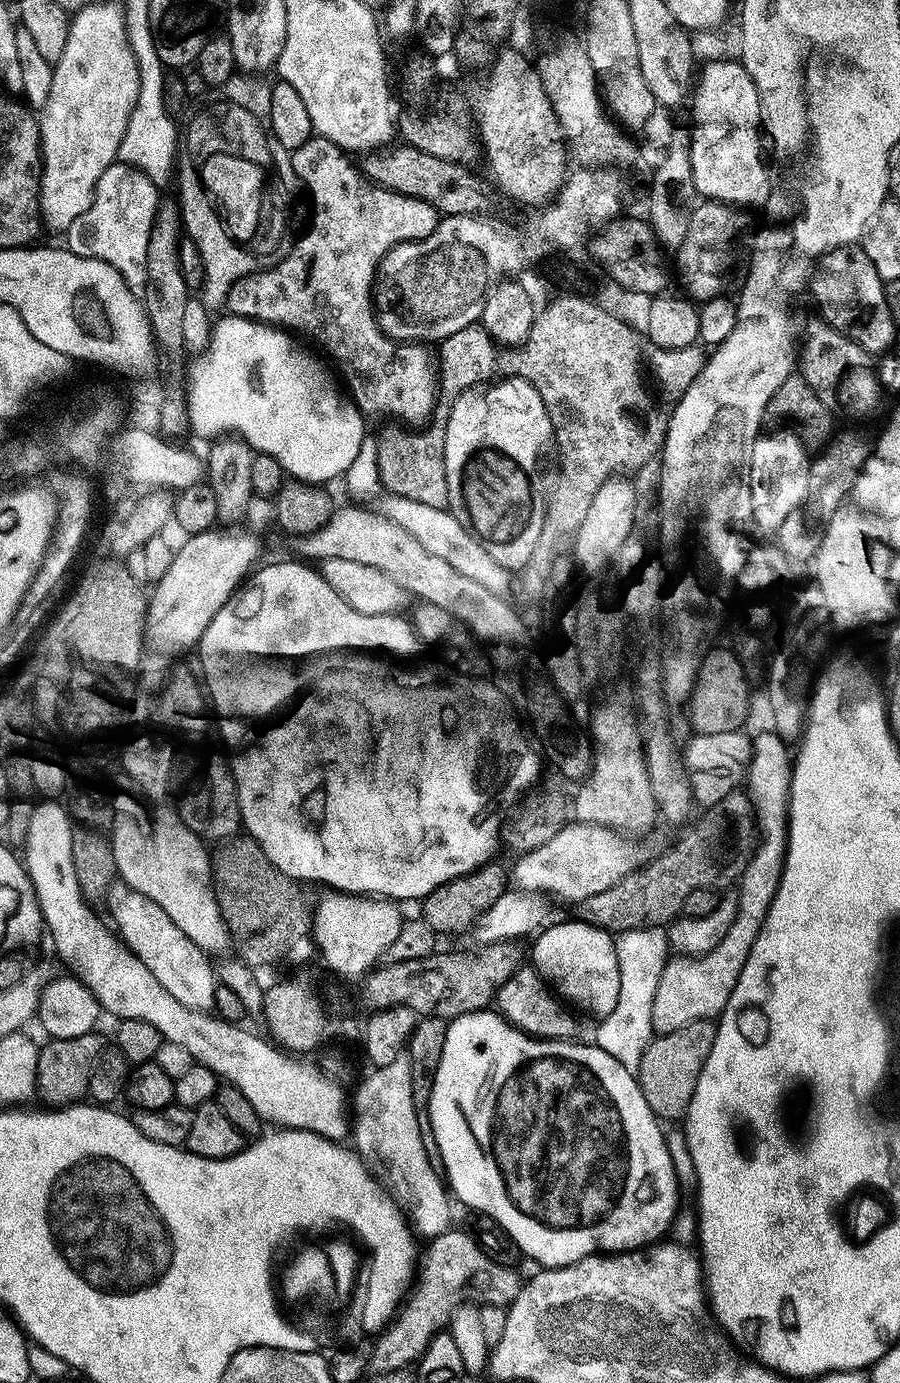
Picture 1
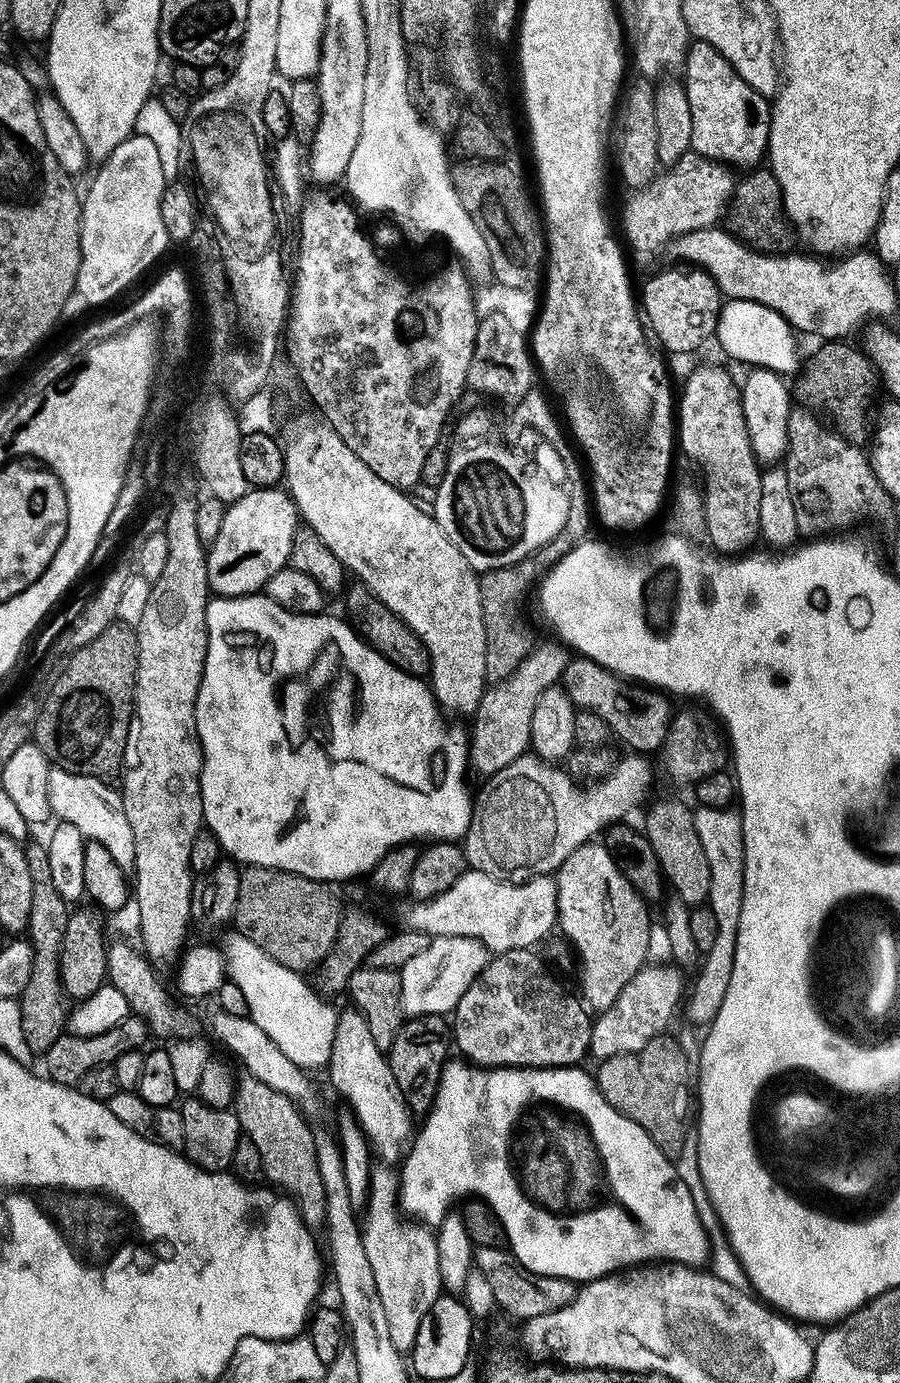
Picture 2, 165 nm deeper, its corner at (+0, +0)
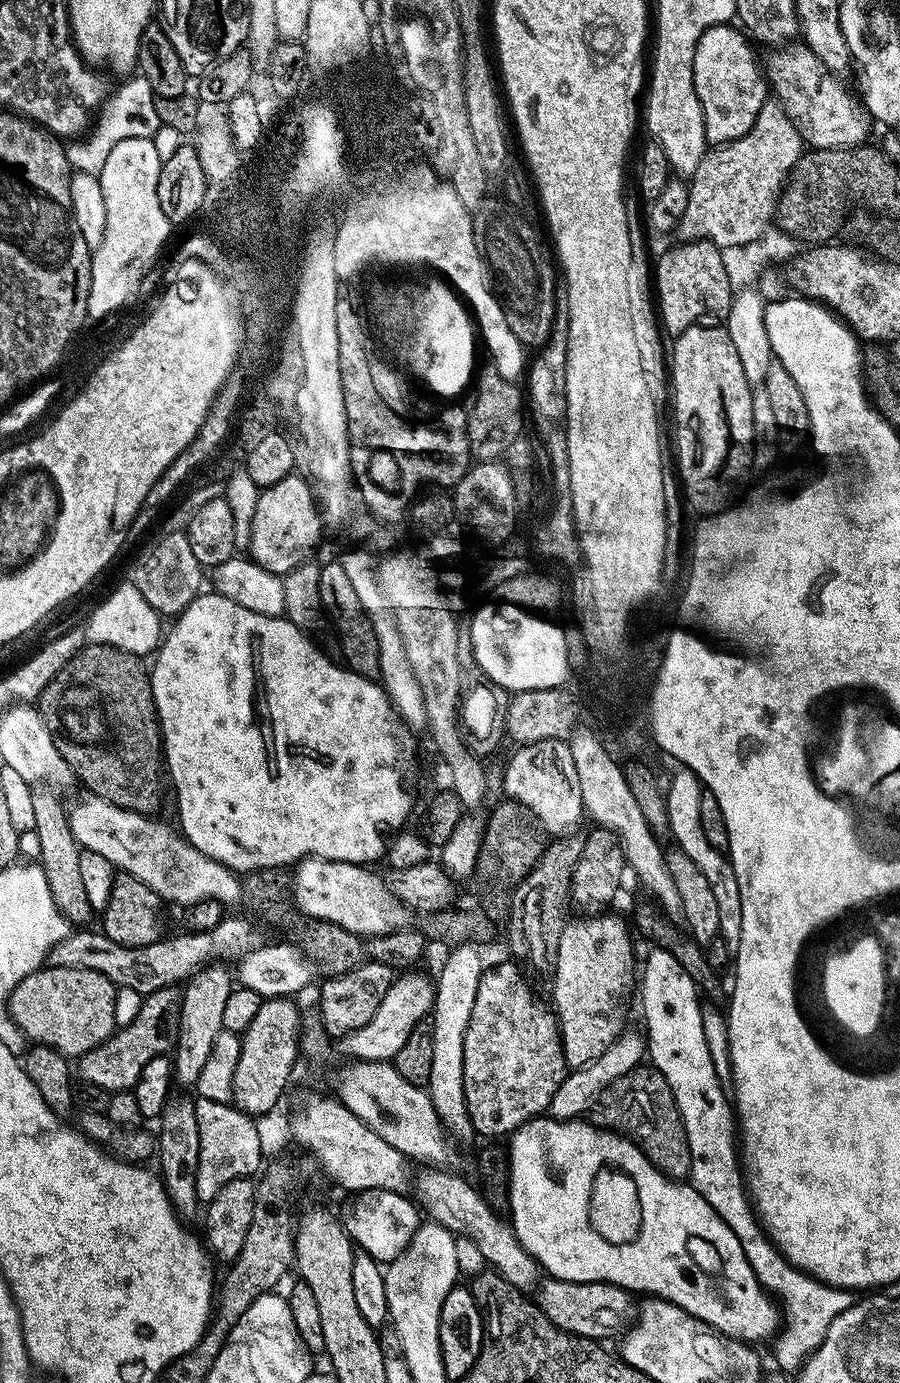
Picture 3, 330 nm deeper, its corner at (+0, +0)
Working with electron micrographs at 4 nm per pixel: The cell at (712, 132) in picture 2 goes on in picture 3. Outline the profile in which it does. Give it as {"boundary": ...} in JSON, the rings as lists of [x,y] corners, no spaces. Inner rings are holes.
{"boundary":[[[731,23],[710,26],[710,30],[706,30],[702,38],[698,38],[698,46],[694,50],[694,90],[702,106],[706,138],[712,146],[729,144],[747,134],[754,126],[765,100],[770,96],[770,88],[766,83],[761,61],[760,64],[756,61],[756,52],[751,48],[753,45],[749,37],[739,27],[736,27],[737,29],[732,27]]]}

